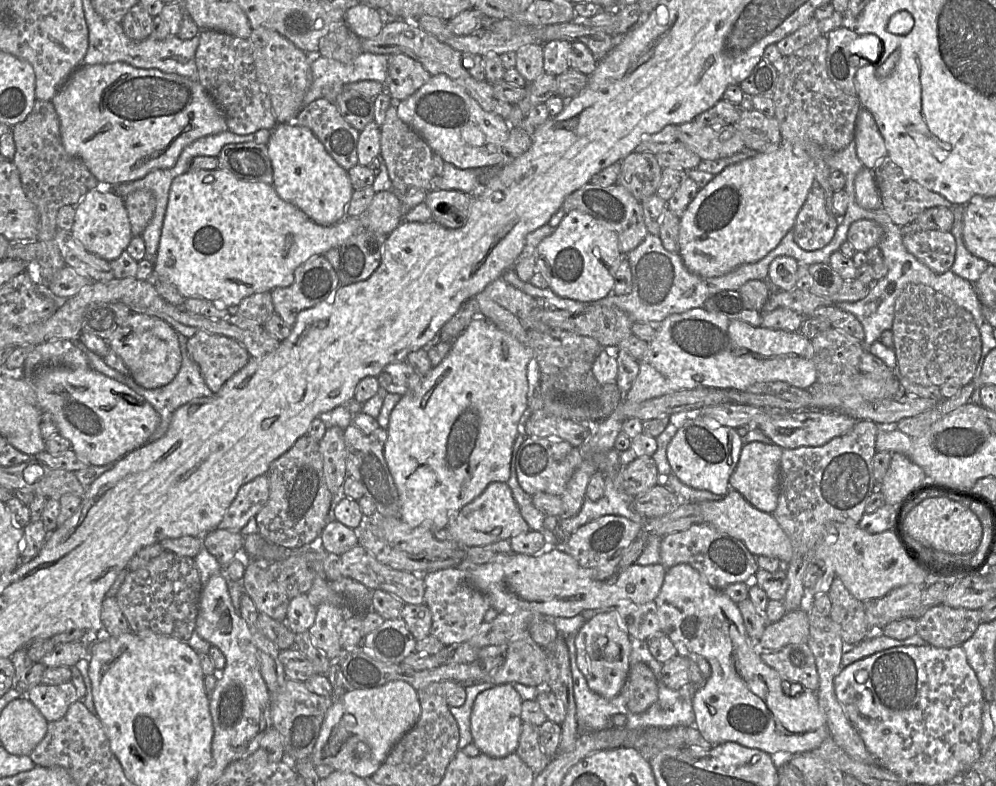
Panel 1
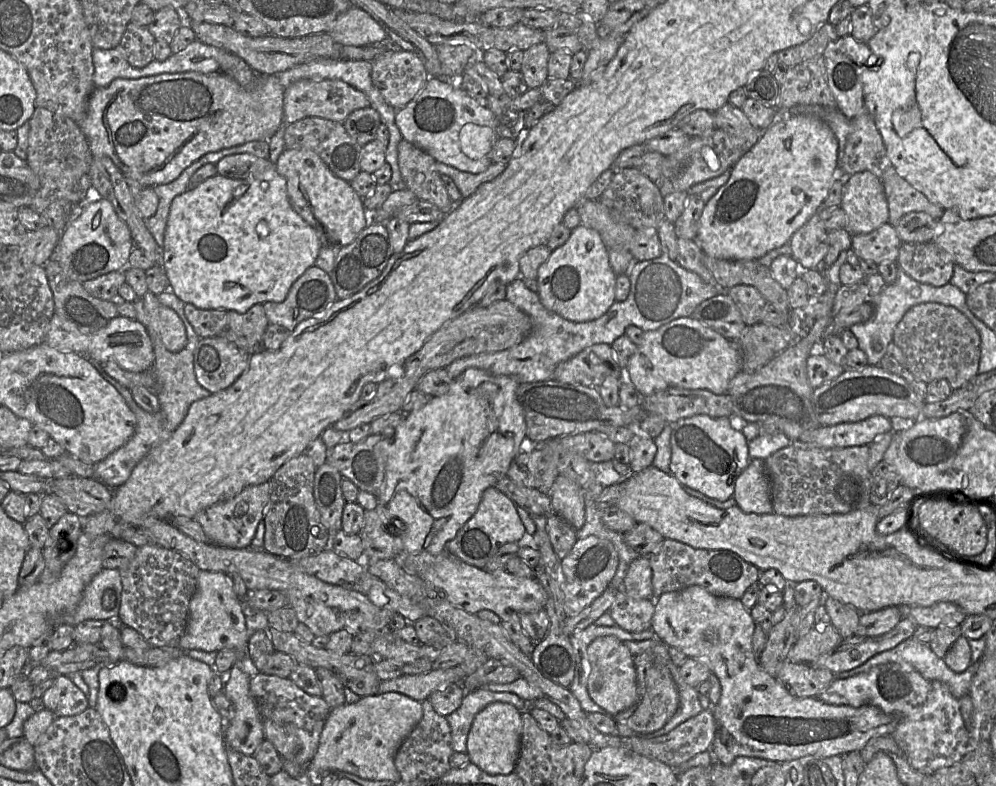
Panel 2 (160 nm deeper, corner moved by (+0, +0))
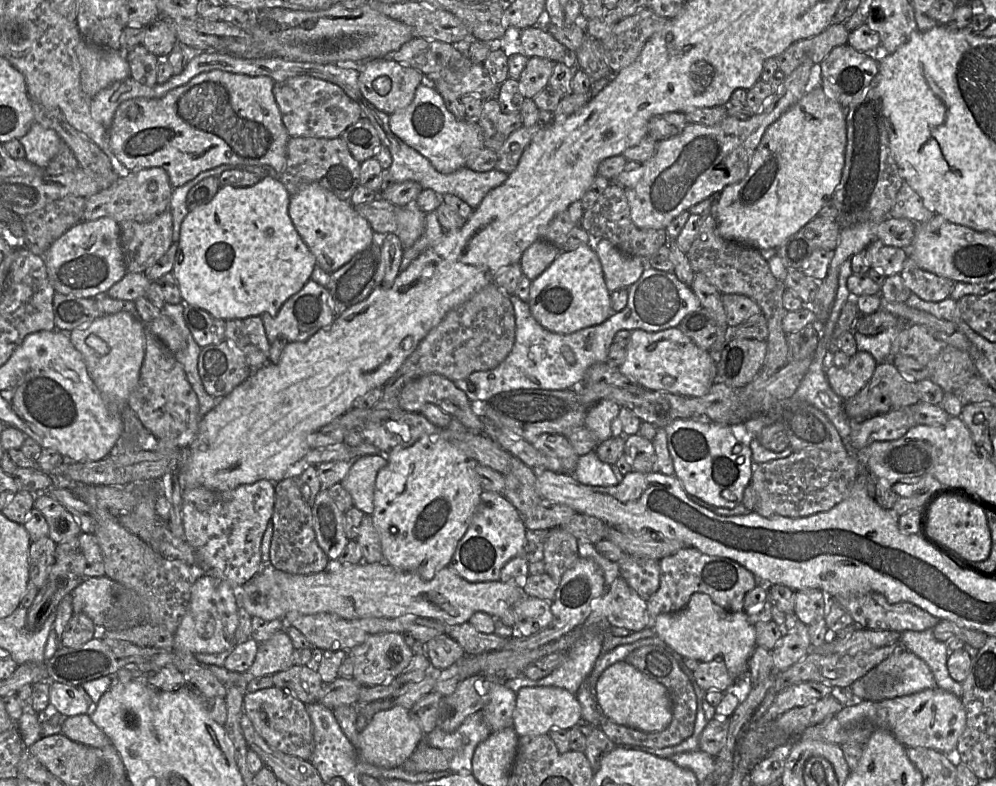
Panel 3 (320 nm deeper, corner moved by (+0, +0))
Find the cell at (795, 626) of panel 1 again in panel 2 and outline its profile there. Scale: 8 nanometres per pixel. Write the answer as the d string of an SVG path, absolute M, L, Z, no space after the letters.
M831 623L820 628L812 627L807 634L795 641L786 660L792 663L810 663L837 646L842 640Z

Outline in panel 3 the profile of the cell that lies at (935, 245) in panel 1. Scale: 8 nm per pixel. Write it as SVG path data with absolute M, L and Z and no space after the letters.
M909 255L900 275L912 293L930 302L940 302L948 298L955 283L949 278L923 270Z

